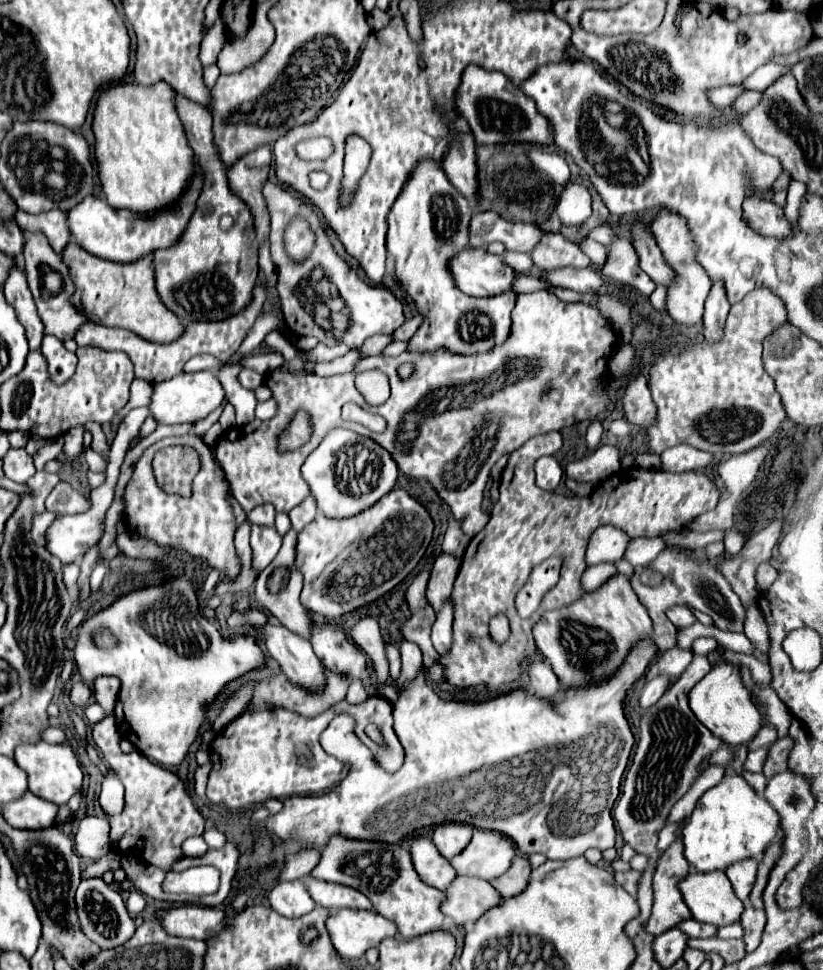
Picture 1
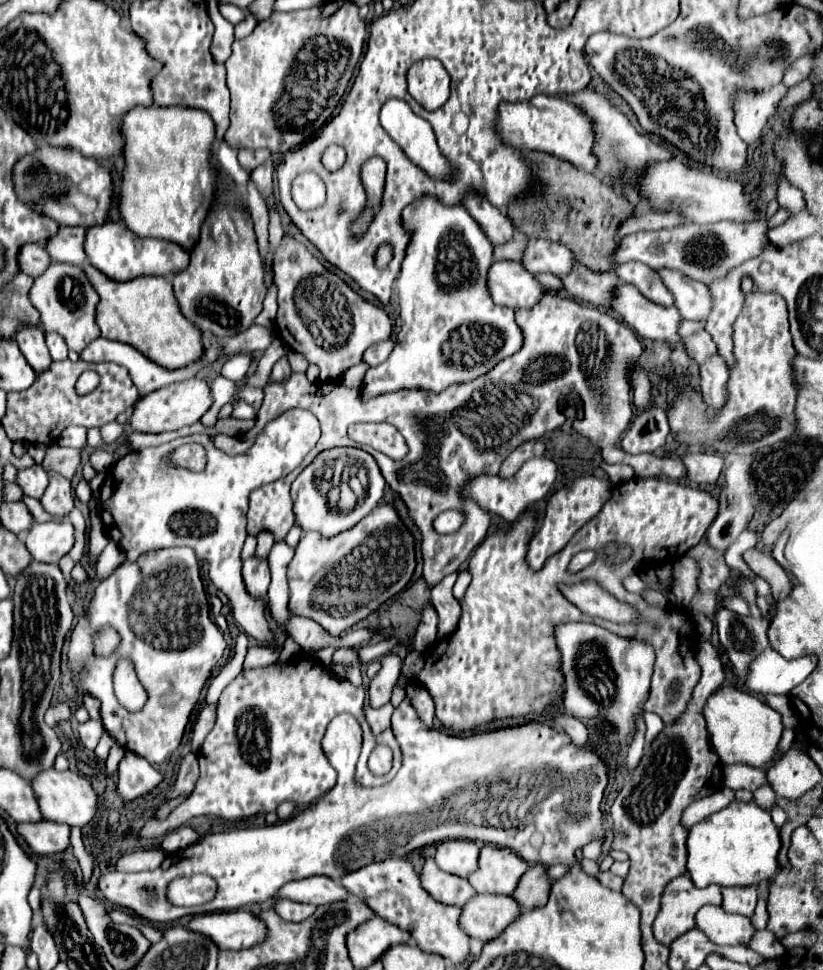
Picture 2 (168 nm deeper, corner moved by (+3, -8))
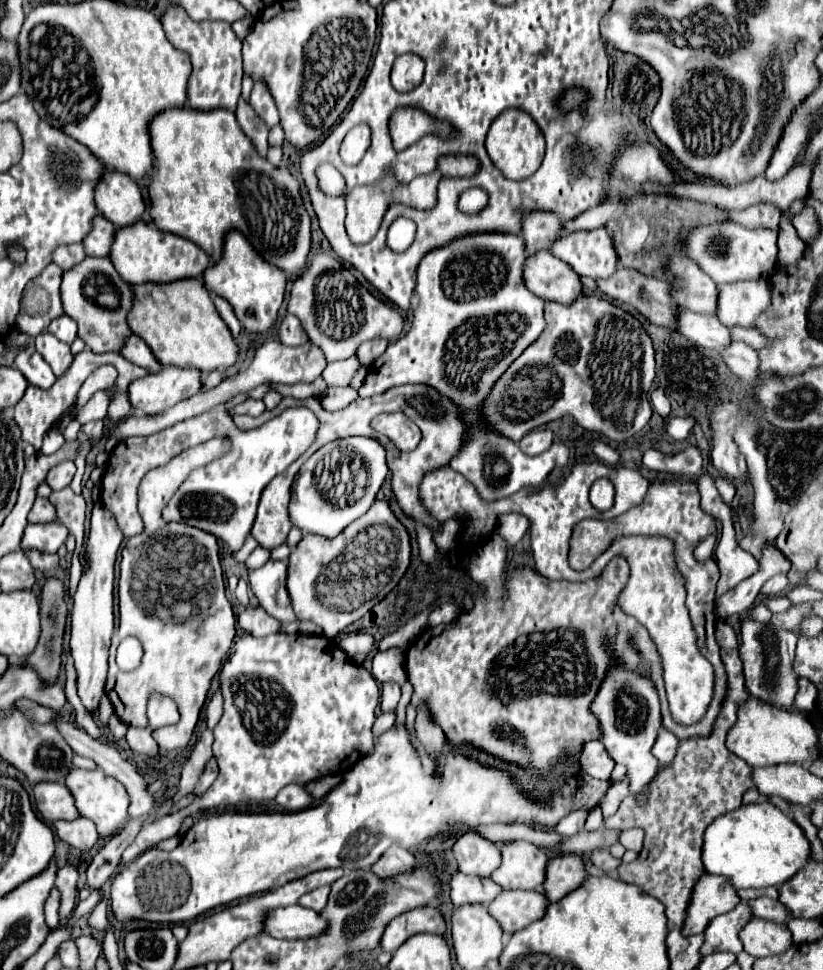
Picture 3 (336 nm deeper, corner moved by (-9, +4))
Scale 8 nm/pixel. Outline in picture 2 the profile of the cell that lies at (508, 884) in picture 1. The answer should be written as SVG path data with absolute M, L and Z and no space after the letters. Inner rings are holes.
M532 865L520 879L520 887L516 889L516 895L512 895L524 911L530 911L534 907L542 907L548 901L552 879L548 877L548 867L544 865Z

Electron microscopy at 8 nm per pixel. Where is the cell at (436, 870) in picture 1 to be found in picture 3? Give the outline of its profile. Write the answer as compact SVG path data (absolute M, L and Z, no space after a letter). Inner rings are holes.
M456 871L450 877L450 897L456 907L466 903L490 903L500 891L502 887L492 879L480 879L478 875L472 877Z

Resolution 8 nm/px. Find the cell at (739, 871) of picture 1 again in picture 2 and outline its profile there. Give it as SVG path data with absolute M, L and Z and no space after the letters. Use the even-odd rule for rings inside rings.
M752 887L752 891L722 891L722 895L724 895L722 909L726 913L738 913L738 915L746 915L746 917L754 915L756 887Z

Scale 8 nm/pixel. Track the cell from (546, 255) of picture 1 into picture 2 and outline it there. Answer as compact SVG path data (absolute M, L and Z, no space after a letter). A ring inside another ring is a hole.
M580 265L572 275L566 275L564 289L574 297L582 299L582 303L594 303L596 307L610 307L610 301L614 297L616 287L620 285L620 279L616 273L604 273L596 275L594 271L588 271L588 267Z

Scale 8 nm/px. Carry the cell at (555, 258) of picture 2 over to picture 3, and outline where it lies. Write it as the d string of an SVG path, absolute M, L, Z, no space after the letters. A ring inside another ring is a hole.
M604 227L592 231L574 231L564 235L564 239L556 239L554 255L570 267L578 275L586 275L592 279L604 279L616 271L616 251L612 247L612 237Z

